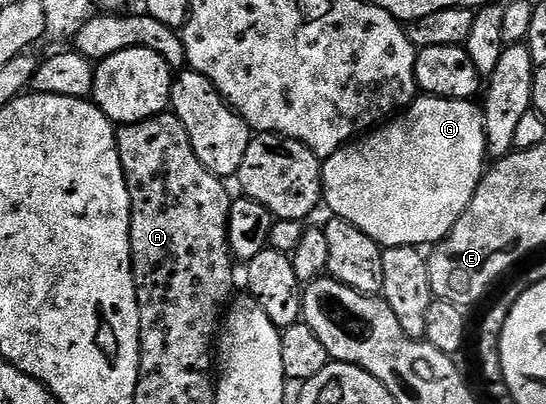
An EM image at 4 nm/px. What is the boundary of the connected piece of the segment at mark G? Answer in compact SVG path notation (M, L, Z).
M418 95L408 108L394 115L388 122L374 127L364 139L354 139L335 154L324 157L321 186L324 203L329 203L333 211L330 213L363 230L363 234L380 244L382 249L440 244L455 226L455 222L459 222L463 210L467 210L477 183L487 171L482 109L475 105L473 100L448 100L442 96Z

